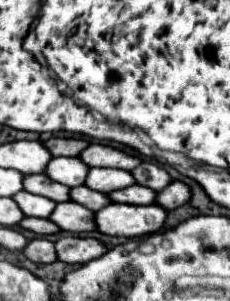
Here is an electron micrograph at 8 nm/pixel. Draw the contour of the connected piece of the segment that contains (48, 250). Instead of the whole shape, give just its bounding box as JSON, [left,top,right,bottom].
[22,237,58,263]

